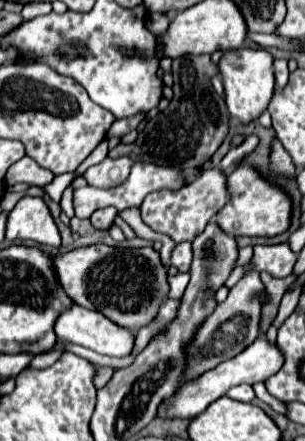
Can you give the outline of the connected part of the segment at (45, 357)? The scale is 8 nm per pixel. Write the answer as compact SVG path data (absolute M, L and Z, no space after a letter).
M62 349L50 353L39 354L37 357L31 359L31 363L29 363L27 367L29 367L29 369L47 369L47 367L51 367L51 365L61 357L61 355L63 355Z

